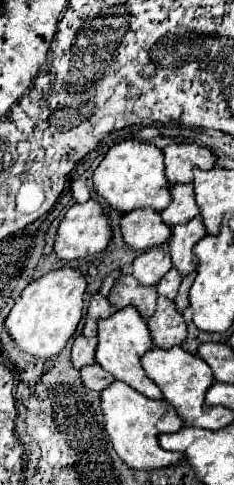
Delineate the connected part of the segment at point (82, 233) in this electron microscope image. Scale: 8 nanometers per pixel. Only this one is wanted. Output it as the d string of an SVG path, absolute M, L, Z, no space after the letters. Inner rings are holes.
M98 202L74 204L60 220L54 252L58 260L70 262L102 252L110 242L110 222Z

